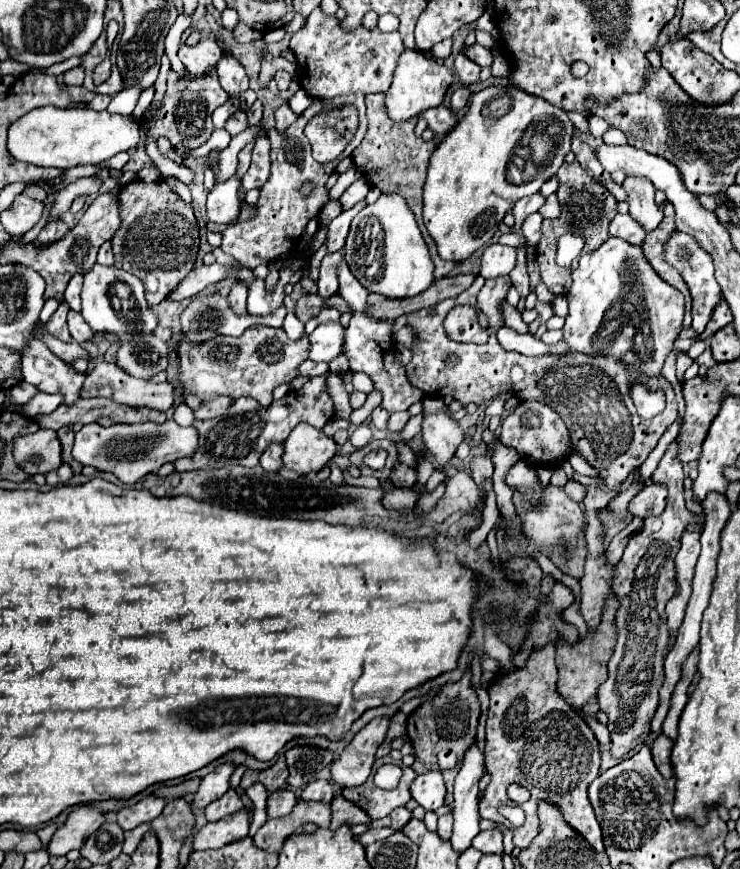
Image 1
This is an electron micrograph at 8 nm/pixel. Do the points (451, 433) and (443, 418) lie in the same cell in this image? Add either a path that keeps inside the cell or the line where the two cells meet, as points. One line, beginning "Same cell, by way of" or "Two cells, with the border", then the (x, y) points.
Same cell, by way of (444, 426)

